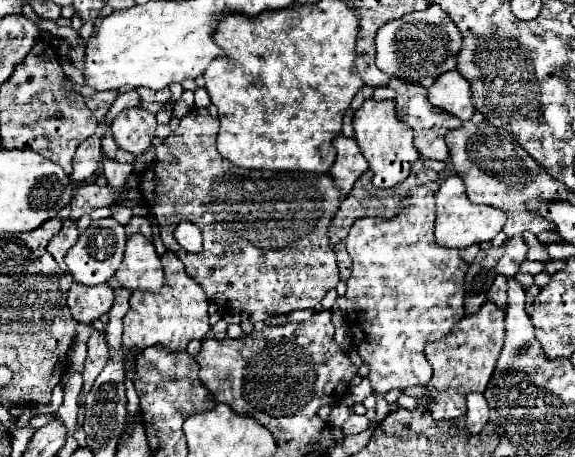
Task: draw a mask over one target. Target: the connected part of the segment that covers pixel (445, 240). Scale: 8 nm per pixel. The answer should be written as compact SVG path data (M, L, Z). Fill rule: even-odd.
M449 176L441 188L435 192L437 206L437 222L435 222L435 238L445 248L467 248L471 244L491 242L497 232L501 232L505 224L505 212L485 204L469 202L465 194L465 184L459 176Z

